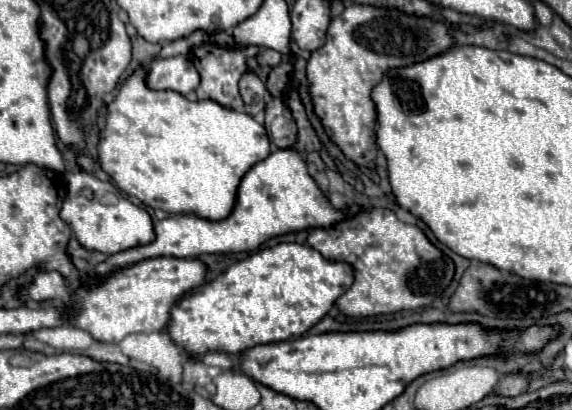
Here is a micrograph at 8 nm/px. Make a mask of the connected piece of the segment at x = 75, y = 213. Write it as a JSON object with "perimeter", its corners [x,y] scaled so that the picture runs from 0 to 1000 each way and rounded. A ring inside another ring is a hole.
{"perimeter":[[[149,417],[114,422],[114,437],[117,437],[117,480],[107,510],[107,529],[121,544],[121,554],[128,544],[128,563],[149,607],[201,622],[222,612],[226,602],[257,598],[271,583],[260,520],[250,505],[229,495],[192,441],[177,441]],[[149,456],[163,466],[163,485],[142,476],[142,461]]]}

